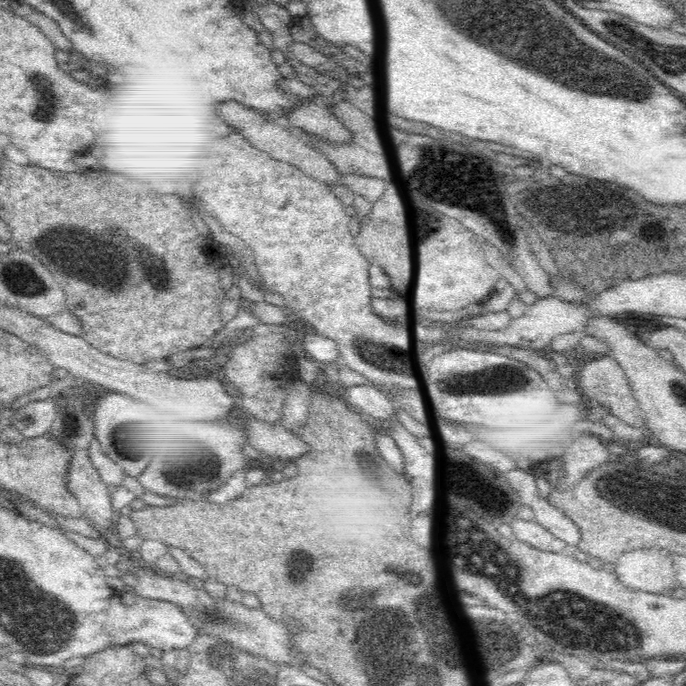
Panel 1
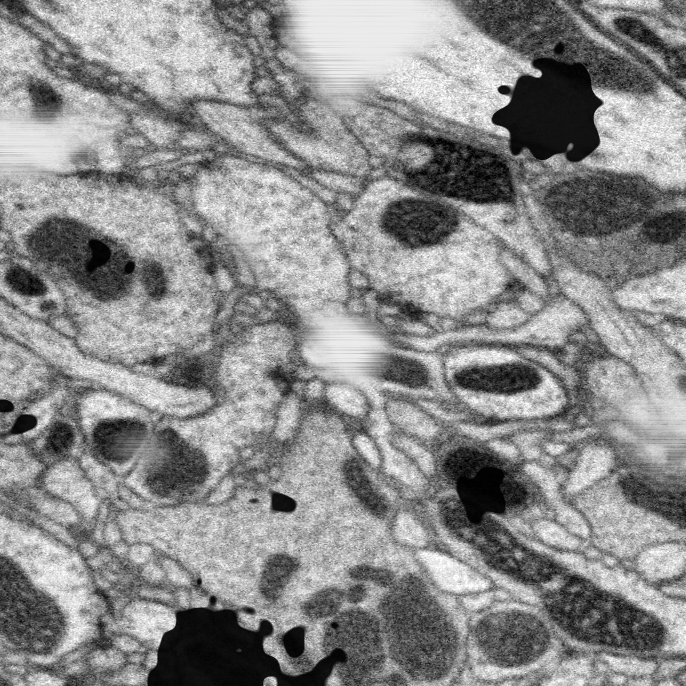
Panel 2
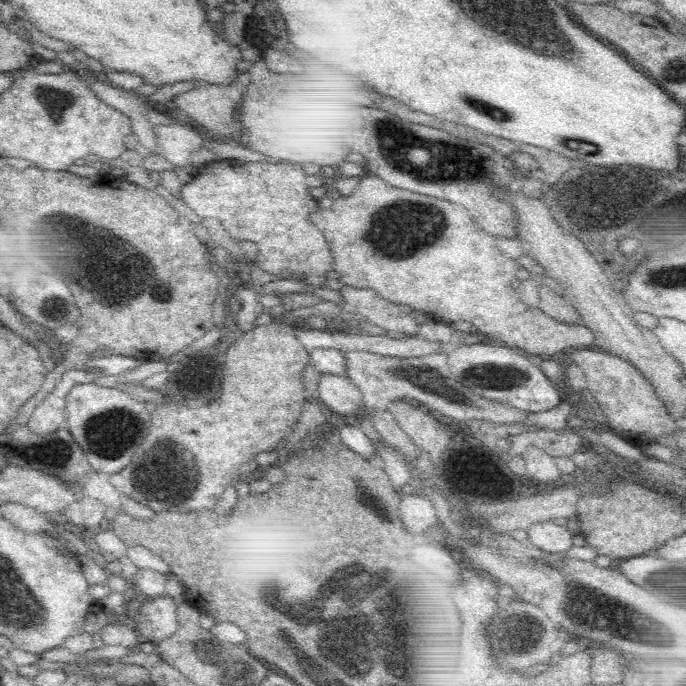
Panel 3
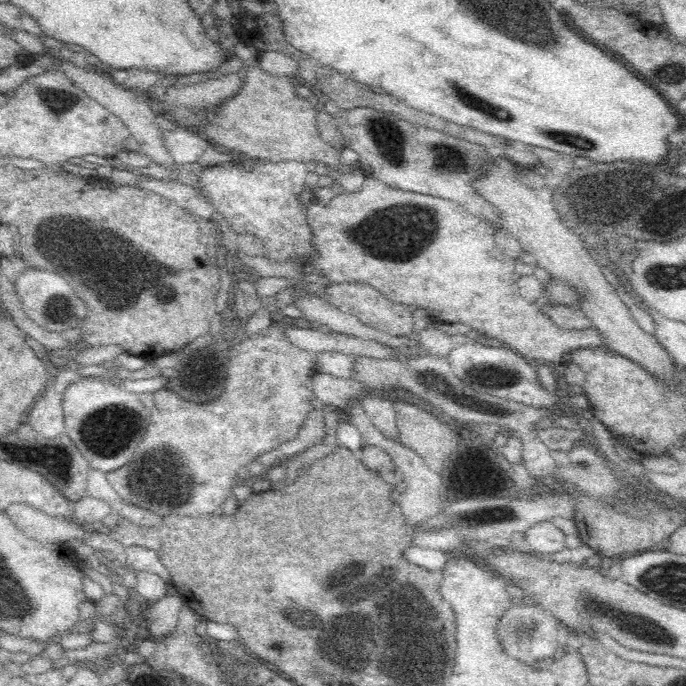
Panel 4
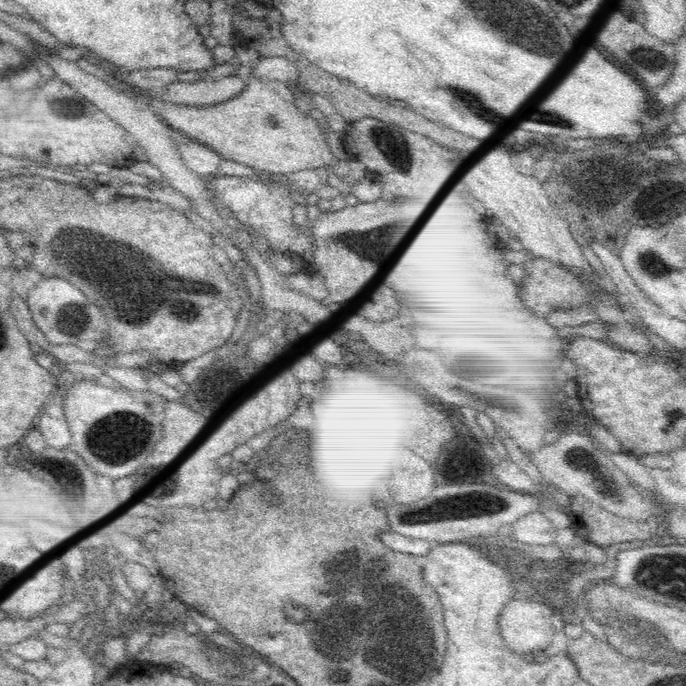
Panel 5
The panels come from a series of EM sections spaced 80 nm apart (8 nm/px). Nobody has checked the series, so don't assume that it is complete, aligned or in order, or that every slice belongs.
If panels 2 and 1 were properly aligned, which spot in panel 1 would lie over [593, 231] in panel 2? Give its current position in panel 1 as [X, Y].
[581, 233]

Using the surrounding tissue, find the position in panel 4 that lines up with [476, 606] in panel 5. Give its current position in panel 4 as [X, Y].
[484, 615]

